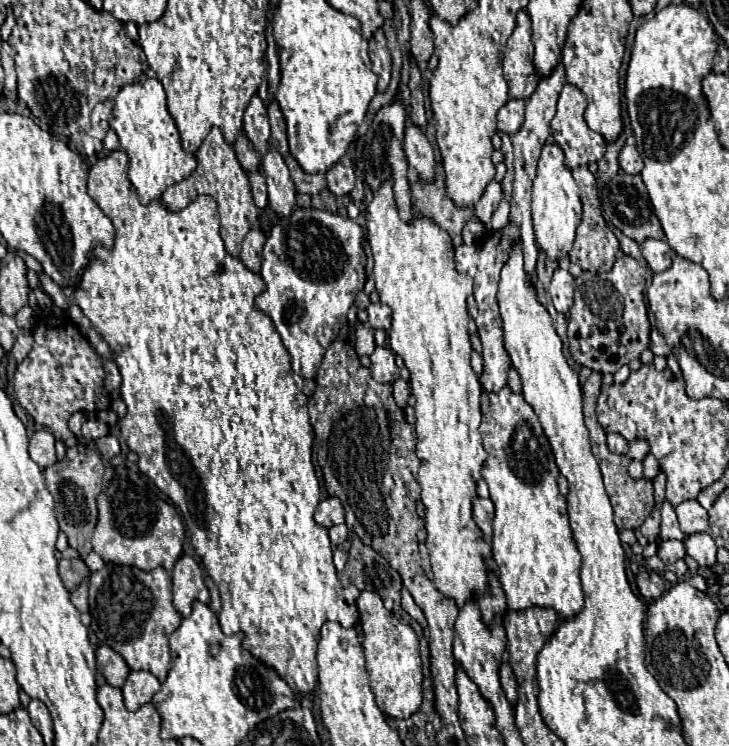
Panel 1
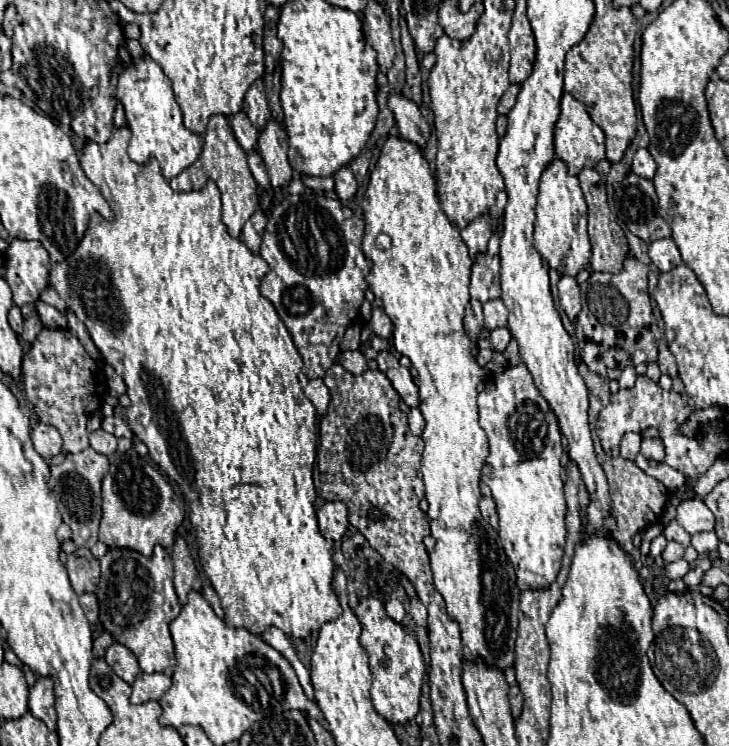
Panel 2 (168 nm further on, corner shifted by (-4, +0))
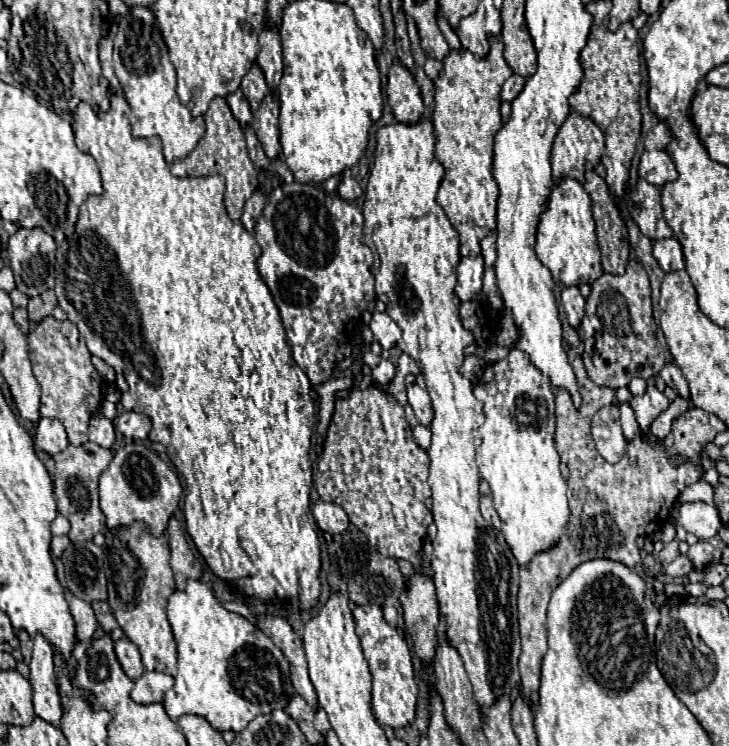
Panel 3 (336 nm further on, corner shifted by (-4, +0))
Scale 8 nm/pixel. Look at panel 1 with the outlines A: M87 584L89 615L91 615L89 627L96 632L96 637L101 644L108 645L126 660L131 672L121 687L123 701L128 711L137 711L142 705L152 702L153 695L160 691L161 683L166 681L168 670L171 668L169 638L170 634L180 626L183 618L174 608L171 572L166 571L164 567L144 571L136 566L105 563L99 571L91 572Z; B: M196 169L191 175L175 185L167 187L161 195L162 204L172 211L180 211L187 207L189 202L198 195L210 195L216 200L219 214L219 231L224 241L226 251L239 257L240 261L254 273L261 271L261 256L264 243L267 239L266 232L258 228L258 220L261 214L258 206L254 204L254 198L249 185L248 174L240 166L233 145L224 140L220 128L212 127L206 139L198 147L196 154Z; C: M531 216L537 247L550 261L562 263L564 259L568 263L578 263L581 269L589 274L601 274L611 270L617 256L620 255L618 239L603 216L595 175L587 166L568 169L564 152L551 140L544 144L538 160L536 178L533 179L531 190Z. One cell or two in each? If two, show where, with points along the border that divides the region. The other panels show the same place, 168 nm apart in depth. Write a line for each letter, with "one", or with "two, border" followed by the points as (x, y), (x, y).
A: two, border (131, 671), (148, 670), (160, 683)
B: two, border (257, 227), (253, 227), (241, 240), (239, 256)
C: two, border (571, 170), (572, 178), (579, 189), (582, 212), (568, 260)

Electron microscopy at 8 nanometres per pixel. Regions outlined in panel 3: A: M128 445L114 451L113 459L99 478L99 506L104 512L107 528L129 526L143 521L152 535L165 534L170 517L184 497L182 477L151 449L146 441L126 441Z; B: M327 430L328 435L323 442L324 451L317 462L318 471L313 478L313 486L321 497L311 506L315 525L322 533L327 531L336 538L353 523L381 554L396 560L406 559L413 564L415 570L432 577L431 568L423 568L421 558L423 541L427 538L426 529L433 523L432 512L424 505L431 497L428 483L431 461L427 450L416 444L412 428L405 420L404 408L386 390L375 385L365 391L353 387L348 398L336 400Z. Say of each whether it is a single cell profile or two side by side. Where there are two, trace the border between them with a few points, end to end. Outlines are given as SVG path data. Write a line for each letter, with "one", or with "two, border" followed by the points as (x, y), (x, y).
A: one
B: two, border (321, 500), (337, 504), (347, 514), (351, 522)

